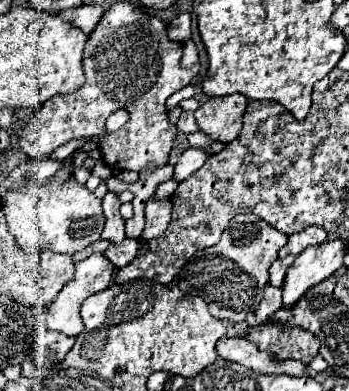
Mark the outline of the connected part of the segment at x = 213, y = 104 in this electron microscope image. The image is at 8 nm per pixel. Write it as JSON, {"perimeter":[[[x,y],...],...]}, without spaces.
{"perimeter":[[[231,94],[223,98],[209,98],[195,110],[199,130],[209,134],[213,140],[229,144],[241,132],[247,98],[243,94]]]}

